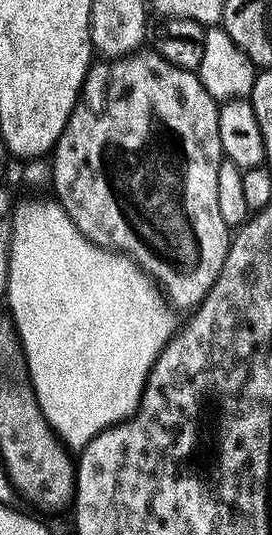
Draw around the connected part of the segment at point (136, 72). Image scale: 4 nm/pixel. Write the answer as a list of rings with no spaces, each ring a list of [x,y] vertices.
[[[136,51],[130,53],[128,57],[99,59],[87,70],[87,77],[83,80],[83,90],[79,92],[77,103],[65,123],[65,131],[61,131],[53,156],[50,158],[49,181],[50,184],[55,184],[54,200],[58,201],[60,207],[67,212],[69,219],[73,219],[77,231],[81,231],[85,239],[101,246],[102,249],[110,249],[123,254],[124,257],[130,257],[159,286],[164,298],[176,310],[191,311],[203,302],[203,296],[213,287],[225,263],[225,255],[229,251],[233,236],[225,219],[221,219],[217,199],[217,171],[225,160],[219,138],[219,105],[209,95],[209,91],[205,91],[198,72],[177,67],[157,52],[143,52]]]

